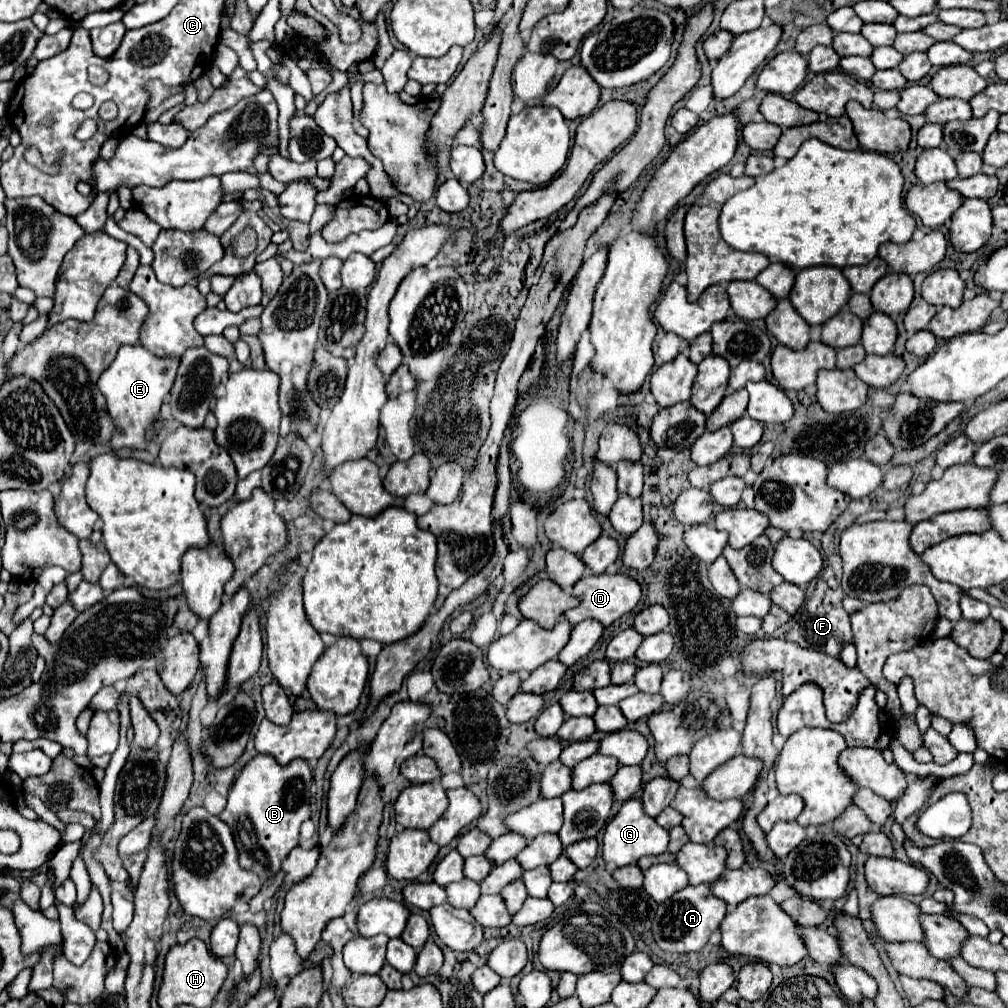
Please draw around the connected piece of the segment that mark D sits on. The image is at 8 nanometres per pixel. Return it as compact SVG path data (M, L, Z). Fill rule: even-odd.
M602 573L602 575L588 575L588 577L584 575L574 585L572 595L578 597L580 603L578 603L578 607L574 607L574 609L564 613L566 621L570 621L570 625L576 625L576 623L580 623L584 619L596 619L604 627L608 627L616 619L620 619L622 615L630 613L638 605L640 597L642 597L642 589L640 589L638 581L634 581L634 579L626 577L626 575L618 575L618 573L616 575L606 575L606 573Z

